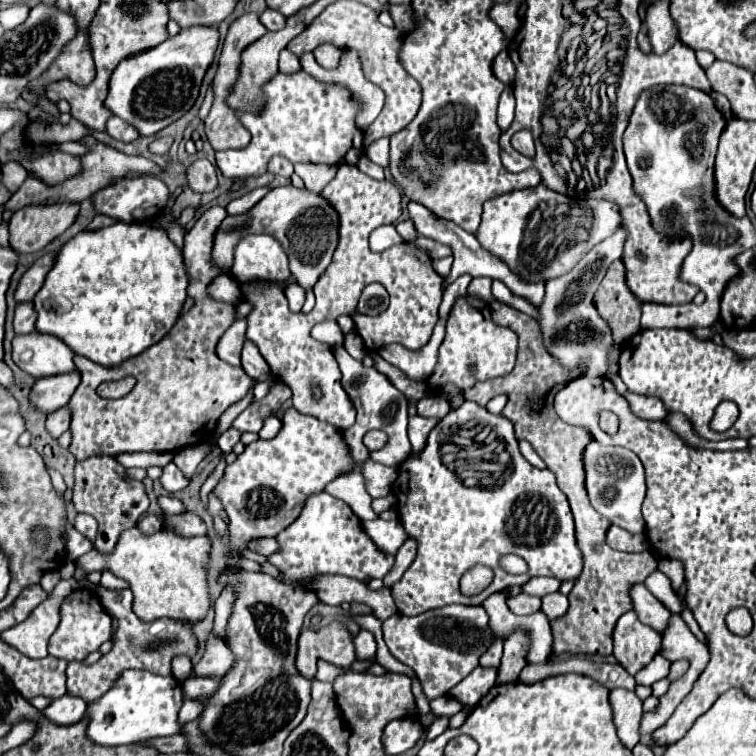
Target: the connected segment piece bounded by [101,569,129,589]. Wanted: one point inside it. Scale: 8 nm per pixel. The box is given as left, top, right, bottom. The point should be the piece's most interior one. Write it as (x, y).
(109, 579)

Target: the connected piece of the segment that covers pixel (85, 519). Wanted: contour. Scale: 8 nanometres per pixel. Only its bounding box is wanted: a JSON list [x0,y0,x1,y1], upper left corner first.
[75,513,97,539]

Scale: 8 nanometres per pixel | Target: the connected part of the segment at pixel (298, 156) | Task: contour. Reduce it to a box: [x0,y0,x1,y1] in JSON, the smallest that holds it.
[217,71,365,177]

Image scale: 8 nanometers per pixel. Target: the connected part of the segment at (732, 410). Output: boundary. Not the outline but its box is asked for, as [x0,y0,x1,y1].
[710,402,739,432]

